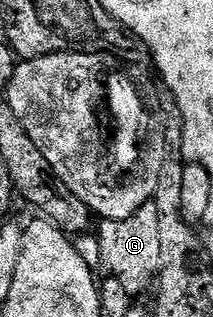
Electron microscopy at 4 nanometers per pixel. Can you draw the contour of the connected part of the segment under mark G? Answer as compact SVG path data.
M150 199L131 215L122 221L100 222L101 226L96 226L95 236L99 245L99 255L104 272L110 277L119 279L123 287L133 296L134 299L140 298L140 293L150 292L151 286L156 282L161 272L161 240L159 239L159 213L154 211L154 203Z

